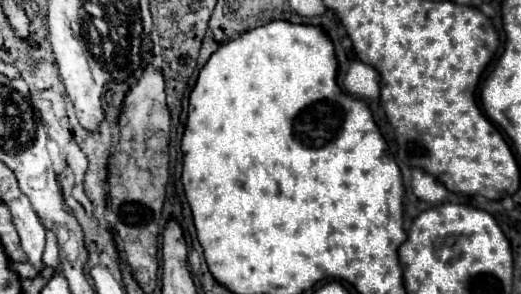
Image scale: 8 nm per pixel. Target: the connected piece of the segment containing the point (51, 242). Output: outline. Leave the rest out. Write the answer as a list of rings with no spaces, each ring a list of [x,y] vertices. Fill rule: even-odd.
[[[46,231],[46,253],[44,253],[44,265],[54,267],[58,265],[58,241],[52,231]]]

